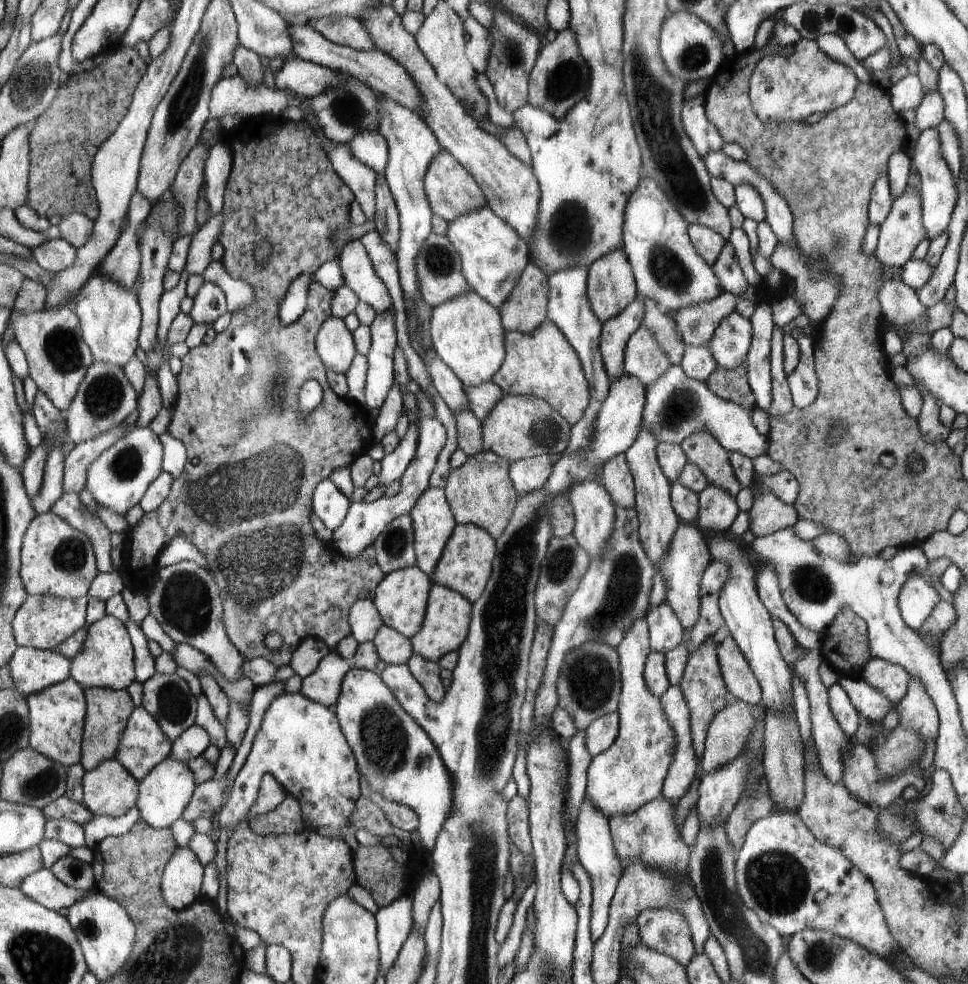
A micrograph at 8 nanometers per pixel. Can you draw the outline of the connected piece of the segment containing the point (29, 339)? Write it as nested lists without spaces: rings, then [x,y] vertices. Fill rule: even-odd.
[[[62,307],[53,311],[36,311],[30,314],[14,313],[11,310],[10,323],[15,332],[13,337],[23,350],[29,366],[29,376],[36,383],[38,392],[44,393],[58,408],[58,411],[66,412],[89,366],[94,363],[91,350],[84,342],[76,313],[70,307]]]

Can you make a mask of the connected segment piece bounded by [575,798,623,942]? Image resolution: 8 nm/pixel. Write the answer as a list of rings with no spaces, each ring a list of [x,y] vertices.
[[[584,798],[581,811],[575,824],[575,836],[577,846],[575,850],[576,860],[589,874],[593,896],[591,906],[591,937],[596,942],[606,930],[609,921],[609,906],[611,905],[615,890],[617,889],[623,870],[620,861],[617,859],[613,840],[609,831],[609,820]]]

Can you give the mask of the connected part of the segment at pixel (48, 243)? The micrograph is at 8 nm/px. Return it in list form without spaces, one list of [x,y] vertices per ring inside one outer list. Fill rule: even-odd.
[[[64,238],[48,239],[30,250],[42,268],[55,273],[70,268],[77,257],[77,248]]]

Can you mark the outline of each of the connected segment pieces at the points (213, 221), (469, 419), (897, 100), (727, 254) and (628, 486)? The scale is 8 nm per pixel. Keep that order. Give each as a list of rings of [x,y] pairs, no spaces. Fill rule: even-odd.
[[[221,214],[216,215],[207,220],[206,224],[191,236],[185,256],[185,265],[182,268],[189,276],[201,275],[212,262],[211,248],[217,241],[222,223]]]
[[[468,407],[452,412],[455,426],[458,449],[463,450],[467,456],[478,454],[483,450],[481,439],[481,422],[472,414]]]
[[[912,73],[892,85],[887,91],[891,96],[891,105],[900,116],[907,110],[915,112],[925,95],[919,76]]]
[[[728,242],[723,246],[717,261],[711,266],[719,285],[726,293],[742,295],[749,287],[746,277],[735,255],[734,247]]]
[[[619,454],[606,462],[601,474],[601,484],[608,491],[614,504],[635,508],[635,484],[626,457]]]

